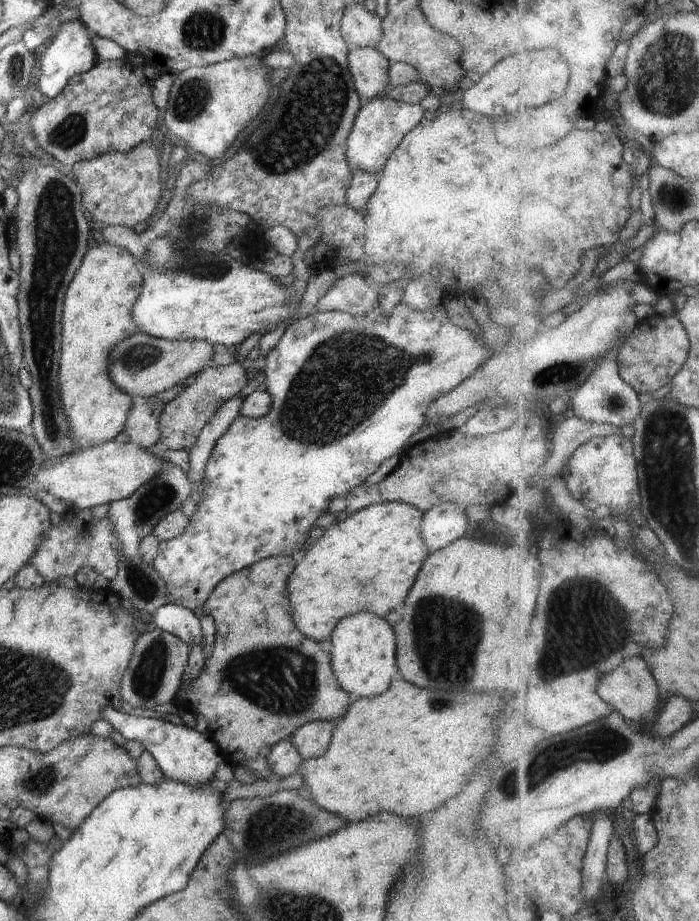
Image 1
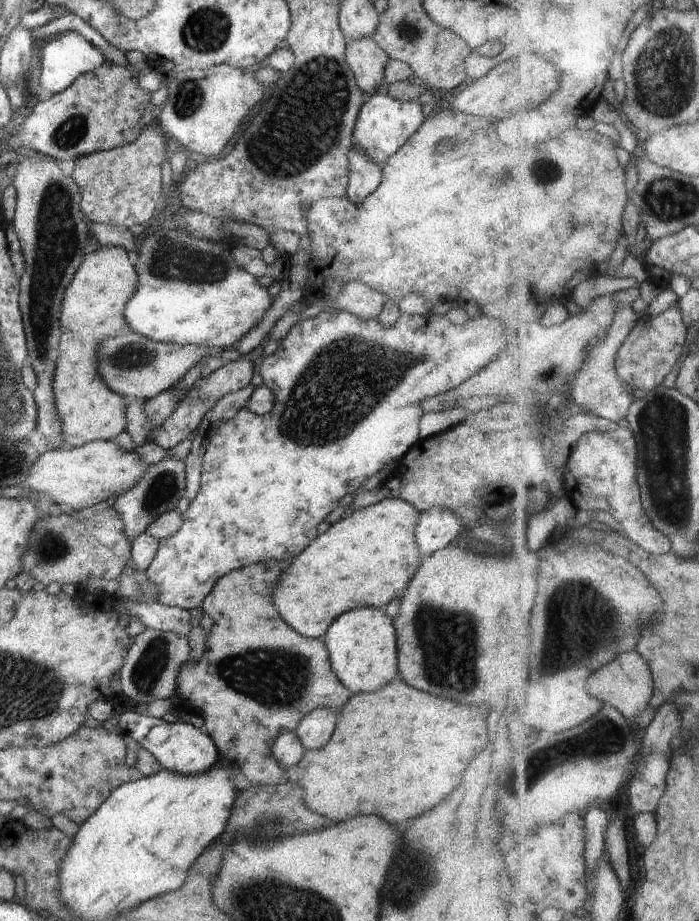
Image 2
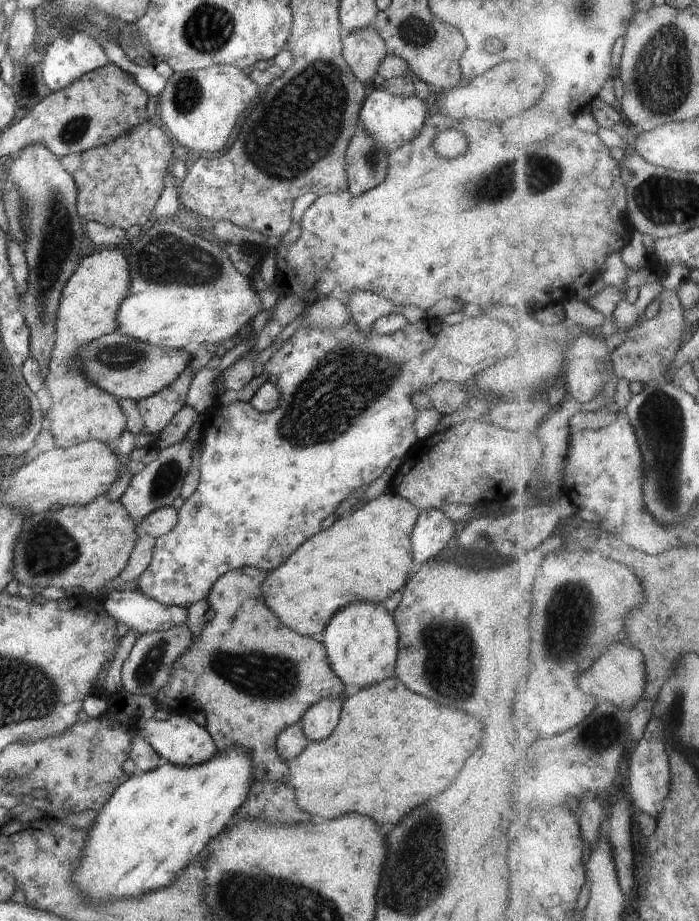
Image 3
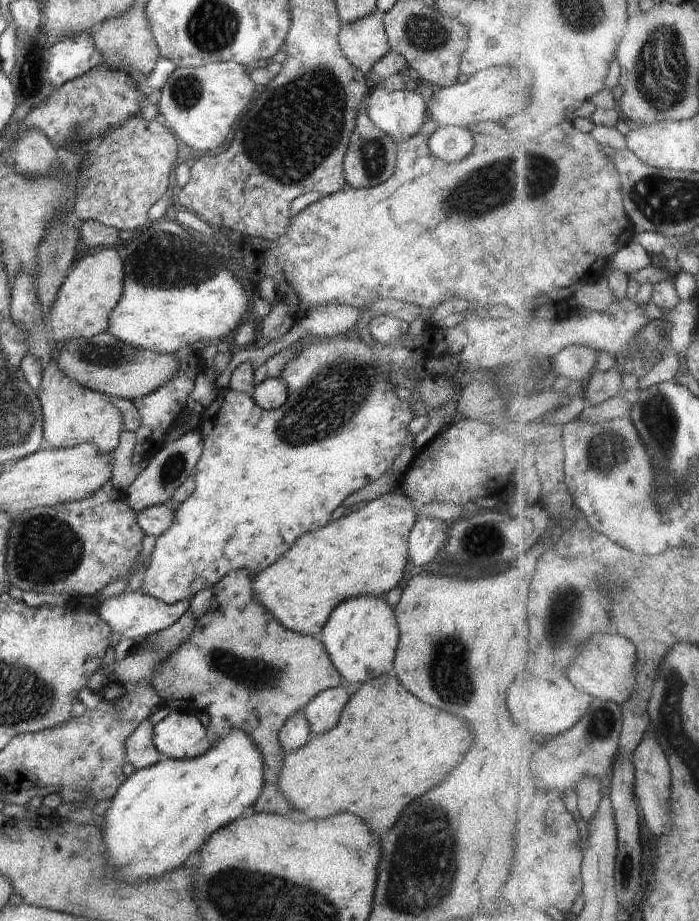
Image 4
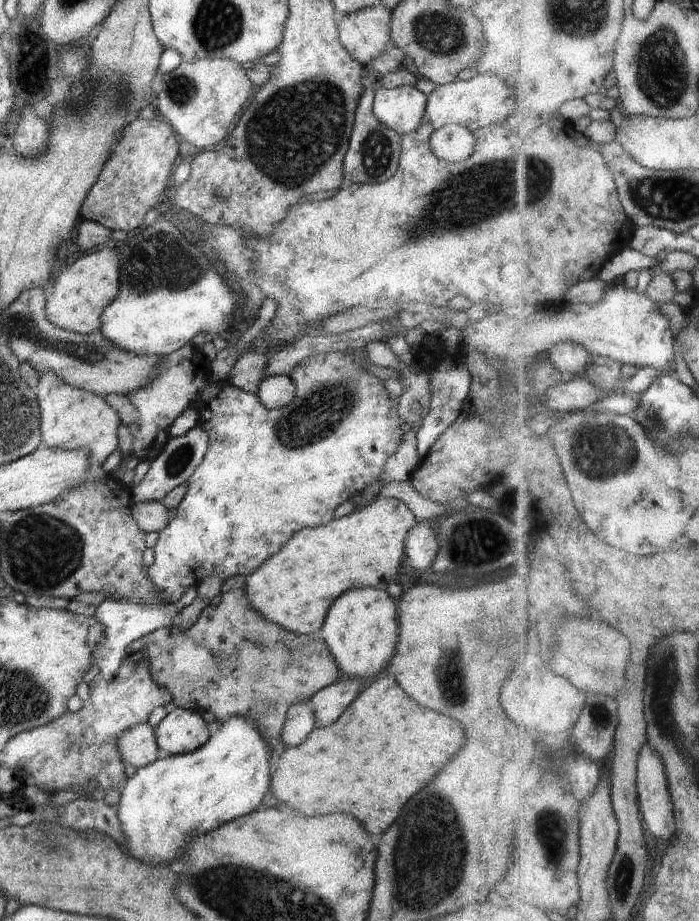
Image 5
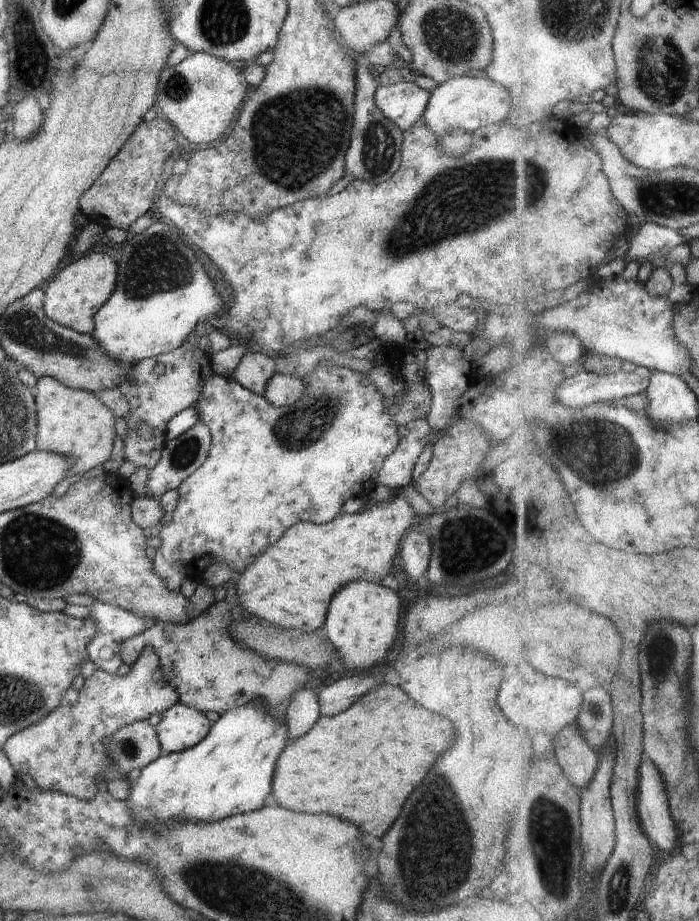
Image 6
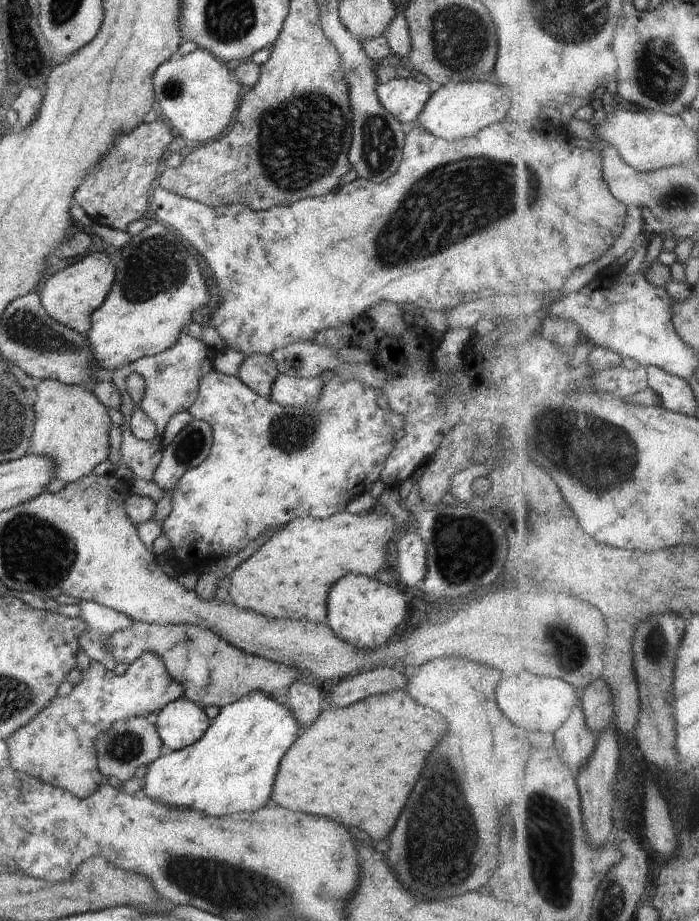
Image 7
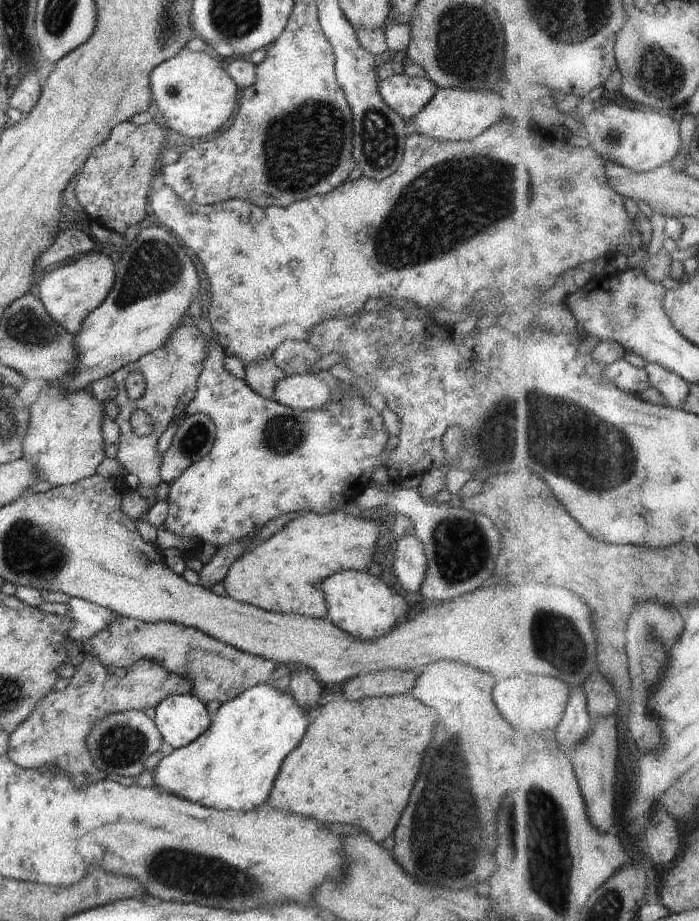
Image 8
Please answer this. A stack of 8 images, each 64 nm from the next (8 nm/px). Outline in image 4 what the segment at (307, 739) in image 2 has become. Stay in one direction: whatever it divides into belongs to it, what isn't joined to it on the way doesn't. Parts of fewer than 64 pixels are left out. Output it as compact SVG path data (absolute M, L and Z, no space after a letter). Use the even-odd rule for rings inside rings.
M345 683L316 695L302 710L309 724L310 735L321 735L334 728L351 694L351 685Z

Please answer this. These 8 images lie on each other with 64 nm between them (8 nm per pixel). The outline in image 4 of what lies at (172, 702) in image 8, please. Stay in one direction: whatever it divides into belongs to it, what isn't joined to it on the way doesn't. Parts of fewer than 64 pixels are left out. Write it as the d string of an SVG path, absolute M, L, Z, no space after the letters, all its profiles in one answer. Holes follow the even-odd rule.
M172 709L163 720L156 723L152 727L151 737L158 752L174 760L188 760L202 756L213 743L208 739L207 728L200 723L196 715L194 712Z

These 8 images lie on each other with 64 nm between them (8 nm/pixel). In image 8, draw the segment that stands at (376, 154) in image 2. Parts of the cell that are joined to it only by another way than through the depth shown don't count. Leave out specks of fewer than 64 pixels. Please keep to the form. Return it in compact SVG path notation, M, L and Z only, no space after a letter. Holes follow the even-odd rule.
M406 73L379 79L377 85L383 101L405 121L413 119L438 90L427 78L411 77Z

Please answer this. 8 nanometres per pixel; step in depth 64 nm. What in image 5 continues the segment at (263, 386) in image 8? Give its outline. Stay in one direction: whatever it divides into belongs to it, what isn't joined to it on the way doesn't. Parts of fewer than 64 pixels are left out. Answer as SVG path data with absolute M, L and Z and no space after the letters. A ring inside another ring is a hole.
M258 352L241 354L230 372L228 382L244 392L257 395L262 380L266 378L266 360L268 355Z

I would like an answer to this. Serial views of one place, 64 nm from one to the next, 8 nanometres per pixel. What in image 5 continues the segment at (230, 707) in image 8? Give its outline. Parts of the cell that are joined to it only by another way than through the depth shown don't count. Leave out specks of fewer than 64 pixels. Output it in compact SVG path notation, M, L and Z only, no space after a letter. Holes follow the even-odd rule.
M230 716L226 722L220 722L214 735L206 740L198 750L168 756L156 760L129 778L120 792L120 802L116 816L122 826L122 836L126 840L126 850L122 852L140 860L142 864L168 864L180 860L190 832L210 832L216 826L222 826L238 816L246 816L259 810L269 790L275 761L270 748L266 746L264 736L260 736L254 720L246 716Z

